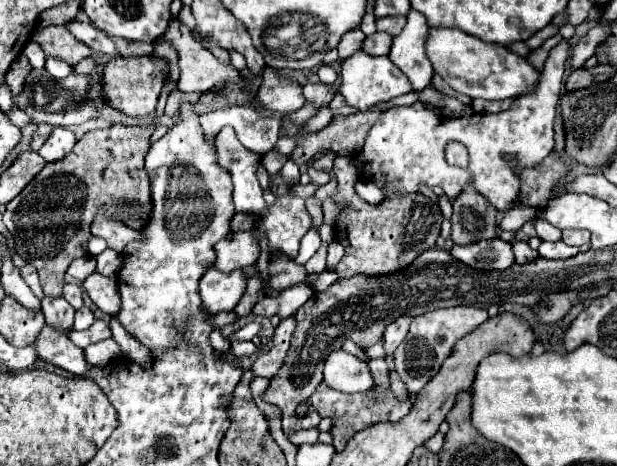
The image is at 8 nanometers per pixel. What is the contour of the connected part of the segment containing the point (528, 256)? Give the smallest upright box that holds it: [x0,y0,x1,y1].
[513,241,541,265]

